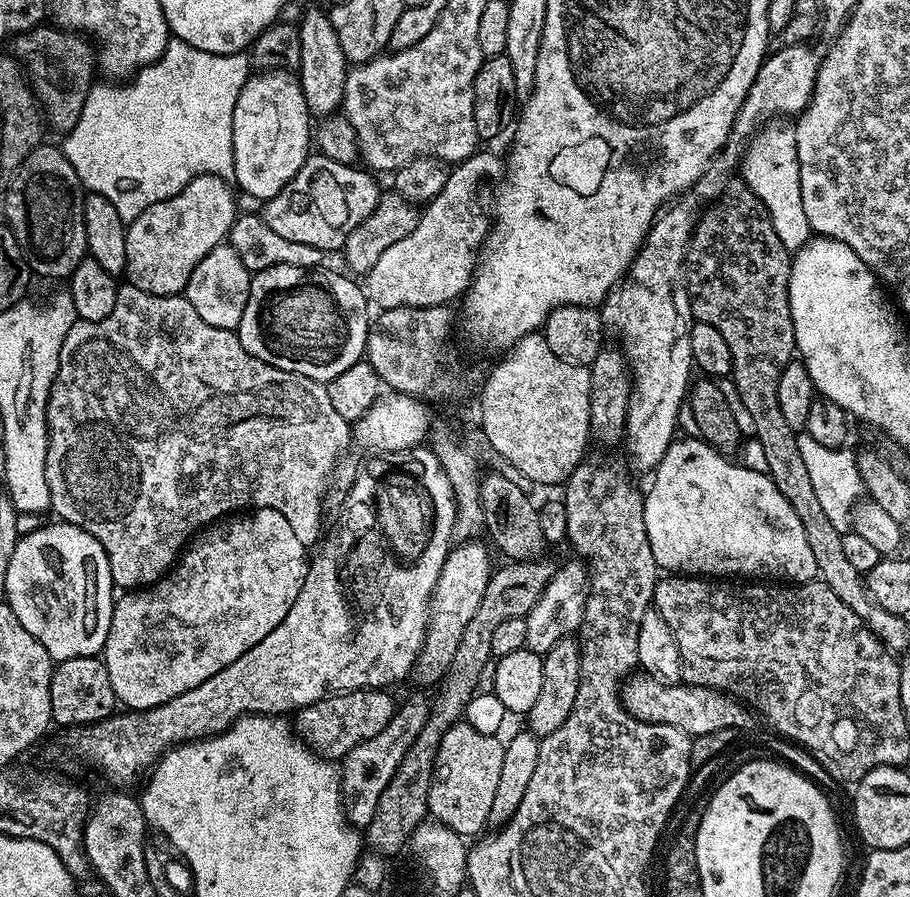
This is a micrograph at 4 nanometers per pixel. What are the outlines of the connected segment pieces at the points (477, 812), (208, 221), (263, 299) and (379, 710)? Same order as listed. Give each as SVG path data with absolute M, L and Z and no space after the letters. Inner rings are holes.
M466 722L449 726L432 760L432 779L428 782L428 816L435 823L443 824L463 838L476 838L485 831L484 823L493 819L491 806L497 793L498 778L501 777L504 744L500 739L499 735L480 734Z
M203 172L195 176L178 194L166 198L162 202L154 202L138 218L134 218L126 228L126 266L123 275L127 283L134 285L151 296L179 296L187 289L190 274L194 274L194 266L210 254L220 244L225 243L232 223L236 220L238 209L236 200L232 197L233 189L228 189L229 181L223 176L211 176Z
M279 264L255 273L238 335L242 346L254 358L283 372L292 372L295 376L327 382L338 378L342 370L354 366L365 355L370 327L370 301L365 289L361 285L359 288L351 275L339 276L336 272L320 271L299 268L296 264Z
M361 690L358 692L342 692L329 694L324 699L310 706L299 709L295 713L297 729L313 751L325 758L343 758L354 746L363 740L374 738L378 730L382 730L396 713L397 701L392 701L388 690Z

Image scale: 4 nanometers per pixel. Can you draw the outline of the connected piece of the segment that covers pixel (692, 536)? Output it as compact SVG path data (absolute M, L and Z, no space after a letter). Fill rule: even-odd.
M673 439L672 445L656 465L651 477L652 489L647 489L644 498L646 534L657 569L668 574L701 578L755 578L759 573L769 572L778 581L793 585L817 579L814 554L810 551L810 542L806 542L802 522L798 514L794 514L794 506L782 498L767 471L760 469L759 472L756 468L731 464L725 453L717 452L703 439L680 439Z

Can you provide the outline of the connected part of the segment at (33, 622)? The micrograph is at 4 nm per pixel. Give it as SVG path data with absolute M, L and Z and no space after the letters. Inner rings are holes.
M55 522L21 535L6 570L6 603L54 662L103 653L110 630L114 585L108 556L81 528Z

